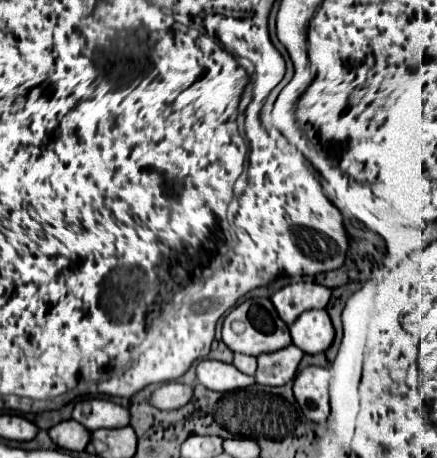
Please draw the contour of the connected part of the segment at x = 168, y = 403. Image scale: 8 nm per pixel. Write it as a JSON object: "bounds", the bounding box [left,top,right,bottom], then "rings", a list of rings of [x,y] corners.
{"bounds":[147,382,193,410],"rings":[[[169,382],[159,386],[149,398],[147,404],[155,406],[157,410],[173,410],[185,406],[193,396],[193,388],[179,384],[179,382]]]}

